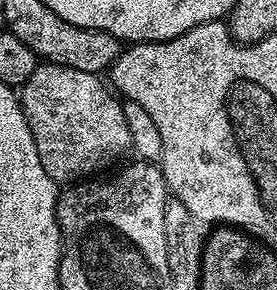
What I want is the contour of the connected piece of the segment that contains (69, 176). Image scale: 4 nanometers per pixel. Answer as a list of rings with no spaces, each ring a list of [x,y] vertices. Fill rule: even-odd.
[[[36,64],[33,75],[29,75],[21,87],[21,104],[29,131],[33,131],[33,143],[37,143],[37,155],[41,155],[41,167],[45,167],[45,175],[60,186],[94,178],[102,174],[99,173],[102,169],[109,168],[114,161],[132,152],[123,101],[108,88],[102,76],[77,71],[68,65]]]

